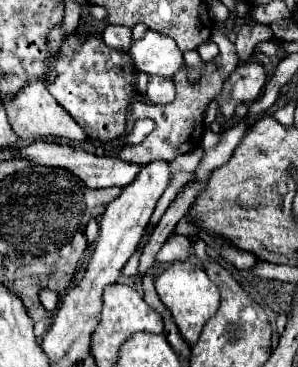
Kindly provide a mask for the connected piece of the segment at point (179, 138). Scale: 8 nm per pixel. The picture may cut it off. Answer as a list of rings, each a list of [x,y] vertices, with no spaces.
[[[212,29],[211,40],[213,40],[219,48],[219,54],[214,63],[203,63],[201,57],[199,57],[195,51],[187,51],[187,53],[185,53],[187,67],[197,67],[197,69],[203,71],[203,79],[201,79],[195,87],[187,81],[185,73],[177,73],[177,75],[175,75],[177,97],[175,97],[173,103],[169,103],[169,105],[149,105],[149,103],[141,103],[141,101],[135,101],[135,103],[133,103],[133,117],[135,117],[135,119],[151,117],[151,119],[157,123],[157,127],[155,127],[155,131],[153,131],[151,135],[147,135],[147,139],[145,139],[143,143],[123,147],[121,153],[118,155],[121,160],[139,165],[145,165],[161,159],[171,161],[171,159],[175,159],[177,155],[187,153],[187,151],[199,147],[201,137],[203,137],[203,131],[205,131],[205,125],[203,125],[205,109],[207,109],[207,105],[211,103],[211,99],[215,99],[215,95],[219,93],[223,81],[235,70],[235,67],[237,67],[239,63],[234,44],[220,29]]]

